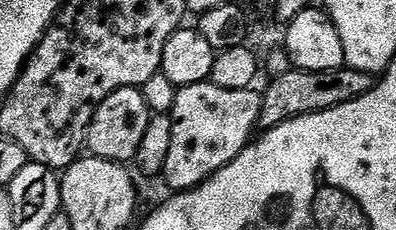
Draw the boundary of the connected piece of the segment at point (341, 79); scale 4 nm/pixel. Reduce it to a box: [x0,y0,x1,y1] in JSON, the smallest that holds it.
[259,66,377,129]

